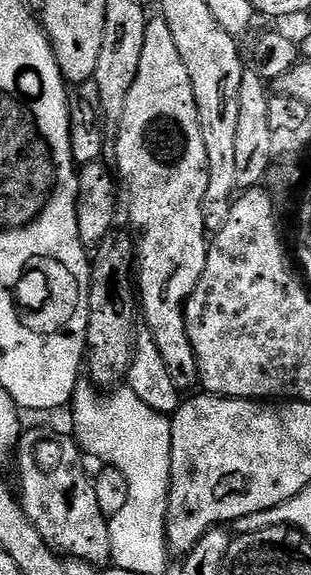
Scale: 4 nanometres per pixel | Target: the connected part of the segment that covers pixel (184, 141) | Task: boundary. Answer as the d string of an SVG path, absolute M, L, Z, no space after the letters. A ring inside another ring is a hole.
M162 18L149 19L146 26L146 43L142 45L142 62L138 62L138 78L134 78L134 86L130 86L130 94L126 98L126 110L122 113L120 127L116 136L116 168L119 179L128 187L128 216L140 235L140 244L135 245L134 256L138 261L138 304L142 309L142 320L146 323L146 331L154 338L158 350L162 353L162 359L166 362L166 371L170 373L170 379L181 393L188 394L200 383L200 371L198 360L194 358L194 346L188 337L186 330L186 318L184 317L184 305L192 297L192 291L198 286L198 278L202 276L202 270L206 268L208 257L209 237L206 235L204 219L202 218L202 198L206 198L206 186L208 185L208 163L206 162L206 142L202 142L202 126L198 122L198 106L194 102L194 86L190 86L190 74L186 70L186 62L182 62L182 54L178 54L178 46L170 34L170 26Z

